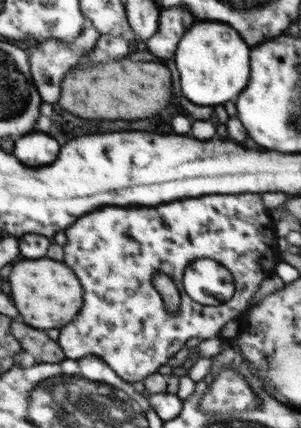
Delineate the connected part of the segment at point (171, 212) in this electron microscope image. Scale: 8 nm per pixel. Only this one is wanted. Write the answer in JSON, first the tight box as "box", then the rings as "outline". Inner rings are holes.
{"box":[57,193,283,383],"outline":[[[241,193],[240,195],[225,195],[225,196],[201,196],[201,198],[193,198],[199,206],[193,204],[191,208],[183,202],[183,208],[165,208],[165,212],[151,212],[153,208],[123,208],[123,212],[119,212],[117,208],[103,208],[101,212],[91,212],[87,216],[81,216],[79,222],[75,222],[71,228],[67,228],[67,244],[63,246],[65,250],[65,264],[69,264],[69,268],[73,268],[73,272],[77,274],[77,278],[81,280],[83,284],[83,308],[79,310],[79,314],[75,316],[73,322],[69,322],[63,330],[61,330],[61,336],[57,340],[57,344],[61,346],[63,352],[65,352],[66,358],[71,360],[79,360],[79,358],[85,358],[89,354],[103,359],[123,380],[128,383],[141,382],[148,376],[157,373],[157,369],[169,362],[169,358],[174,354],[177,354],[182,348],[186,346],[186,342],[192,337],[201,337],[203,340],[219,339],[219,332],[221,328],[235,319],[235,317],[242,316],[247,313],[250,308],[253,296],[259,290],[261,283],[264,279],[275,275],[275,270],[279,262],[281,262],[283,246],[282,242],[276,238],[275,224],[276,222],[269,215],[269,210],[265,208],[261,200],[262,196],[259,193]],[[197,258],[211,258],[216,262],[219,262],[222,266],[225,266],[232,274],[235,282],[235,292],[233,296],[226,303],[219,304],[219,306],[205,306],[195,302],[187,292],[182,284],[185,268],[194,262]],[[157,272],[163,272],[167,274],[172,280],[175,286],[178,288],[181,303],[179,303],[179,311],[167,311],[165,309],[165,303],[163,303],[163,297],[157,292],[155,286],[153,286],[153,276]]]}

